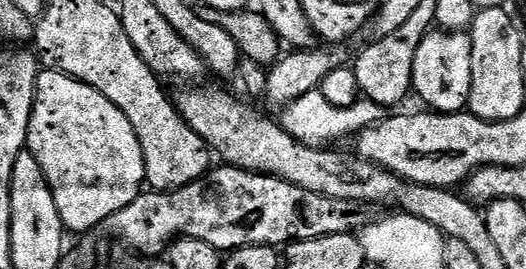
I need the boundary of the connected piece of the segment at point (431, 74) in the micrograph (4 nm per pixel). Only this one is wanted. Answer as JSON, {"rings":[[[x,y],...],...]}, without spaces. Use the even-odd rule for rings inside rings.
{"rings":[[[430,30],[415,53],[412,94],[426,103],[430,112],[456,115],[469,106],[471,97],[472,38],[463,31]]]}

